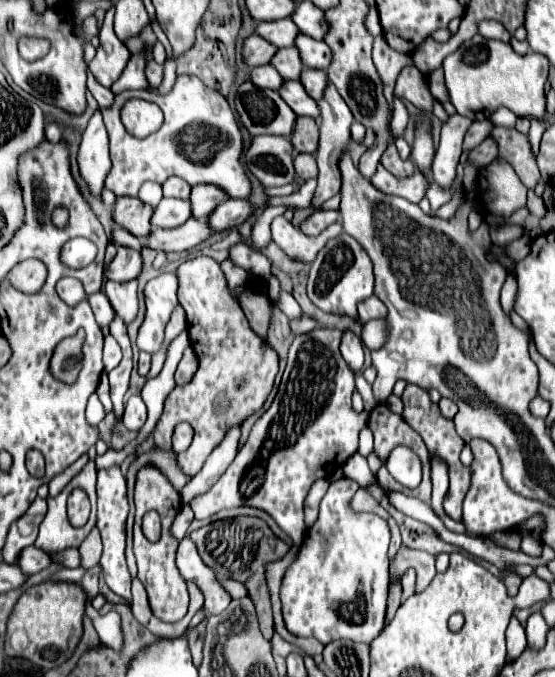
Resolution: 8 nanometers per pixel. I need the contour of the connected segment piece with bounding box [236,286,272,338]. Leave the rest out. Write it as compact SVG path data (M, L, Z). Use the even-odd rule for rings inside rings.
M242 286L236 288L236 296L238 296L238 302L240 302L250 326L256 328L258 336L266 338L268 322L270 322L270 316L272 316L270 300L264 294L254 294L254 290L242 288Z

